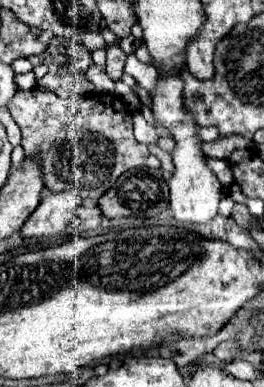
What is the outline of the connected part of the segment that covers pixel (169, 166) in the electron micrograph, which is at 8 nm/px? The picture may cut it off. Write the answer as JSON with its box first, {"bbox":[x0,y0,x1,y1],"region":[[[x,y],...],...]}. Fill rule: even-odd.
{"bbox":[149,144,175,172],"region":[[[155,144],[155,146],[149,146],[149,150],[151,150],[151,154],[155,154],[155,156],[161,160],[161,168],[163,168],[165,172],[173,172],[173,170],[175,170],[173,158],[171,158],[169,152],[163,152],[157,144]]]}

